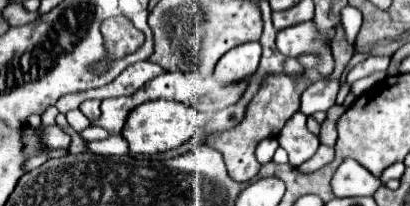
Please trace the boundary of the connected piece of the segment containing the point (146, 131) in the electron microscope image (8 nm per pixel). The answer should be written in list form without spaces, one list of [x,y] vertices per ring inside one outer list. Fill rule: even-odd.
[[[155,100],[135,108],[135,112],[127,118],[127,128],[123,130],[123,138],[129,142],[133,154],[167,152],[189,142],[195,136],[195,128],[205,126],[207,120],[209,120],[207,114],[197,112],[189,104],[175,102],[175,100]]]

